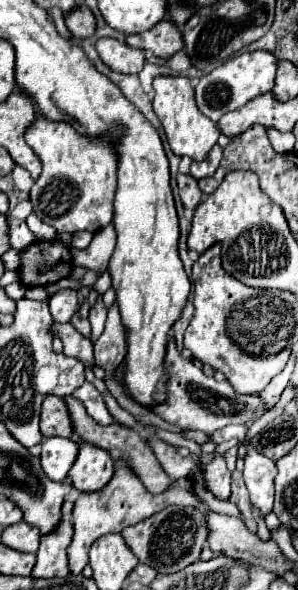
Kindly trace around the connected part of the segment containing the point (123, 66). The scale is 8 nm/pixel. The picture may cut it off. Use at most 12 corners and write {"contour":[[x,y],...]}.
{"contour":[[117,39],[95,43],[103,63],[117,73],[139,73],[145,51]]}

